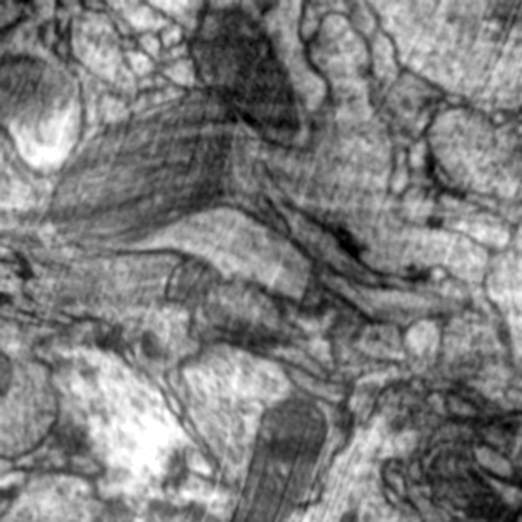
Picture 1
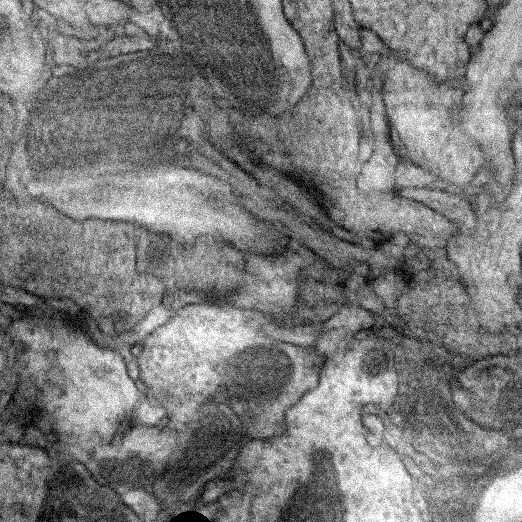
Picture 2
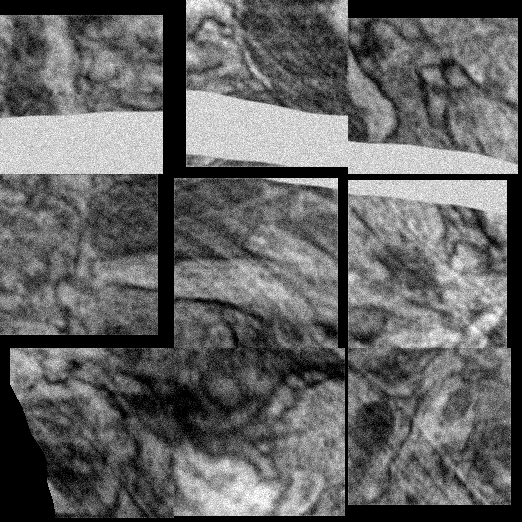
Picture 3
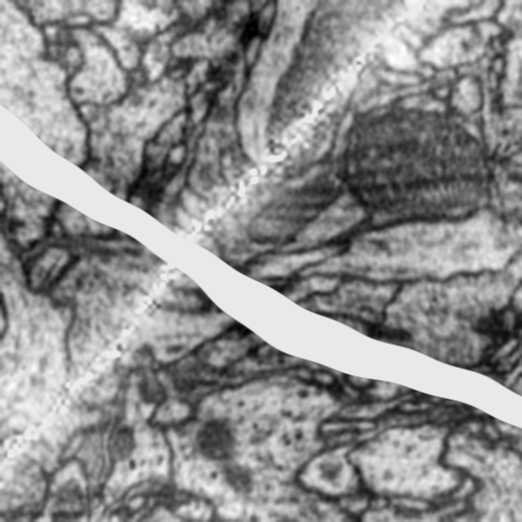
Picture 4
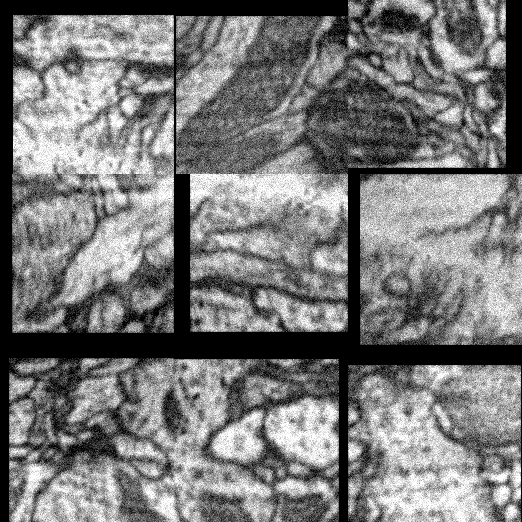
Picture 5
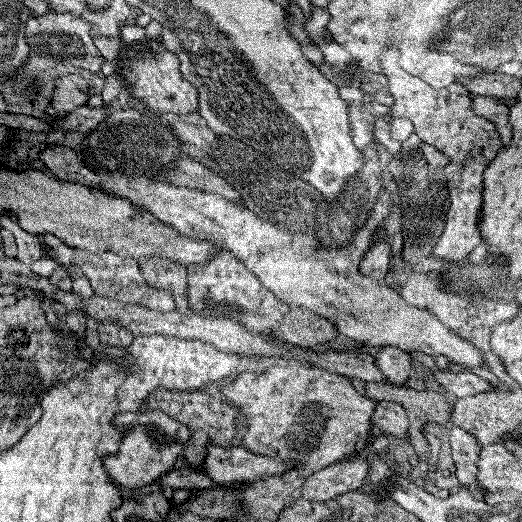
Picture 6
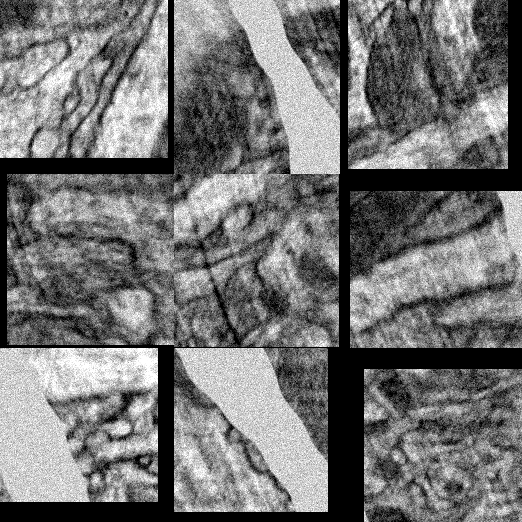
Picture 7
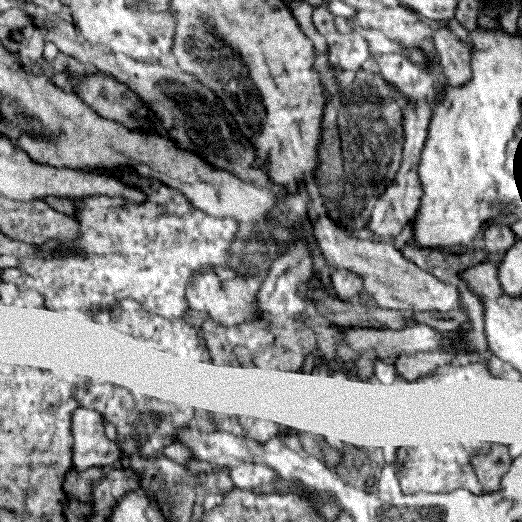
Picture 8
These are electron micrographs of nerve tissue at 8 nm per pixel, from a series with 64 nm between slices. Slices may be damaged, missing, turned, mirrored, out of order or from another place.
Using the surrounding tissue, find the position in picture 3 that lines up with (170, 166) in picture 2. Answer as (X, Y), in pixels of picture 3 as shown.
(255, 259)

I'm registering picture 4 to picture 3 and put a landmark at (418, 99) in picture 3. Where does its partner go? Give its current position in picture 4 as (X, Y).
(214, 93)

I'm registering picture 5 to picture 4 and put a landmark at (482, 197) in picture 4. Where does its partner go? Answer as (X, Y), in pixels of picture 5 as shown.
(420, 152)

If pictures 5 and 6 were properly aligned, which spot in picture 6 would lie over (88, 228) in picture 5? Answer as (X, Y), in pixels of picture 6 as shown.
(408, 293)

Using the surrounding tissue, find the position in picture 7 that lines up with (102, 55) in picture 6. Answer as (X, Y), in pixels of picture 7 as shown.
(398, 441)

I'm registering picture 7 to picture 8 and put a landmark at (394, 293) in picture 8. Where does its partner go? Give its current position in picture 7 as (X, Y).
(185, 234)

